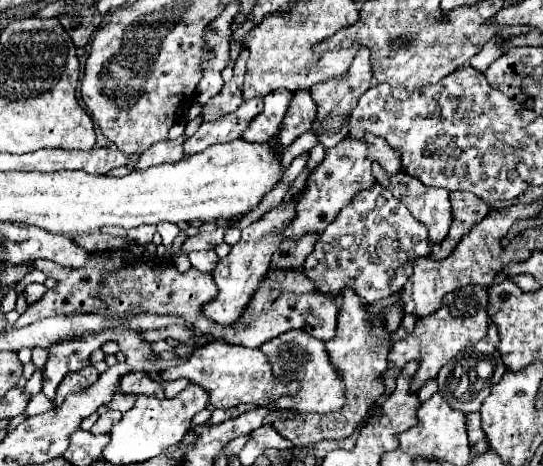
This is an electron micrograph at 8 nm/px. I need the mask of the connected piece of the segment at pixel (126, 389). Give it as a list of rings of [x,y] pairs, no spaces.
[[[141,371],[125,375],[121,379],[121,391],[123,393],[135,393],[135,395],[155,395],[155,397],[163,397],[161,383],[157,383],[155,379],[151,379],[149,375],[145,375]]]

